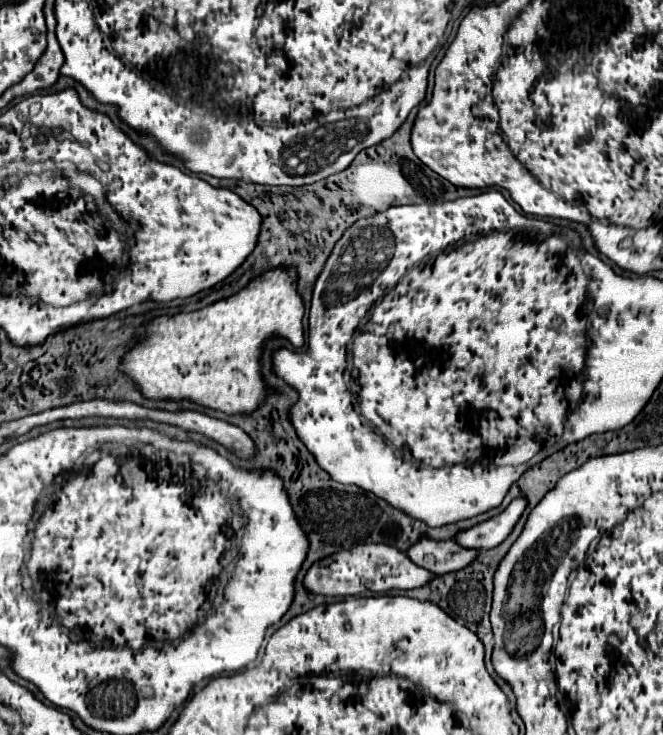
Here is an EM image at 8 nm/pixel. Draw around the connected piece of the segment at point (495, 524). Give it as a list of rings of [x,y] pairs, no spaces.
[[[515,498],[499,516],[473,526],[467,532],[461,532],[455,540],[463,542],[465,548],[479,548],[479,550],[489,550],[499,546],[507,536],[513,532],[515,524],[519,522],[521,514],[527,508],[525,498]]]

